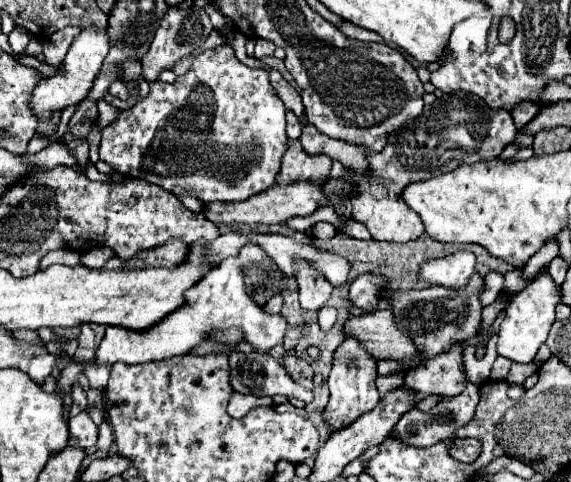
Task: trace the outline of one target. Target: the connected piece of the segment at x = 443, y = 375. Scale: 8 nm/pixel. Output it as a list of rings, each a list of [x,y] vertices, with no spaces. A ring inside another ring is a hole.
[[[457,342],[449,352],[441,352],[431,358],[425,366],[411,368],[405,376],[405,386],[417,392],[419,400],[427,394],[441,394],[443,398],[463,392],[469,378],[463,362],[465,344]]]

